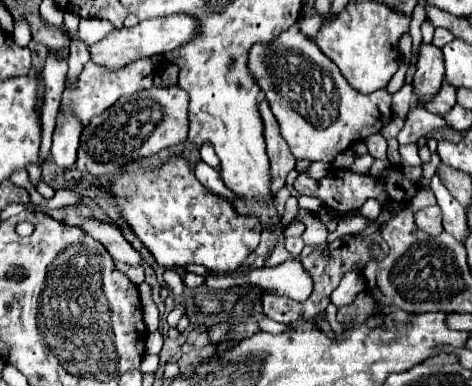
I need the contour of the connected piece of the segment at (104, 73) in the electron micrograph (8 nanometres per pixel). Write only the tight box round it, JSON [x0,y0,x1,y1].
[61,58,155,126]

